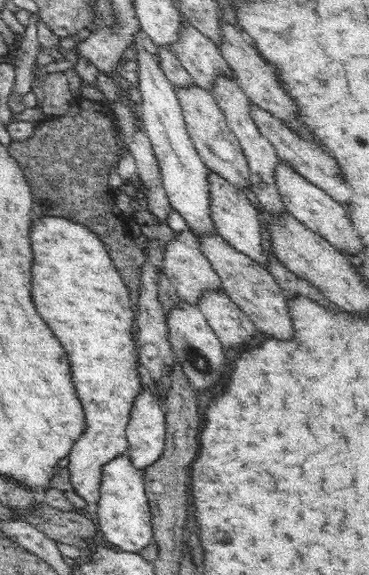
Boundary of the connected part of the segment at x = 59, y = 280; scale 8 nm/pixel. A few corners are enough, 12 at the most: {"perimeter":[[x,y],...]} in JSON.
{"perimeter":[[83,225],[31,227],[31,293],[71,361],[86,430],[68,455],[91,511],[127,454],[135,311]]}

